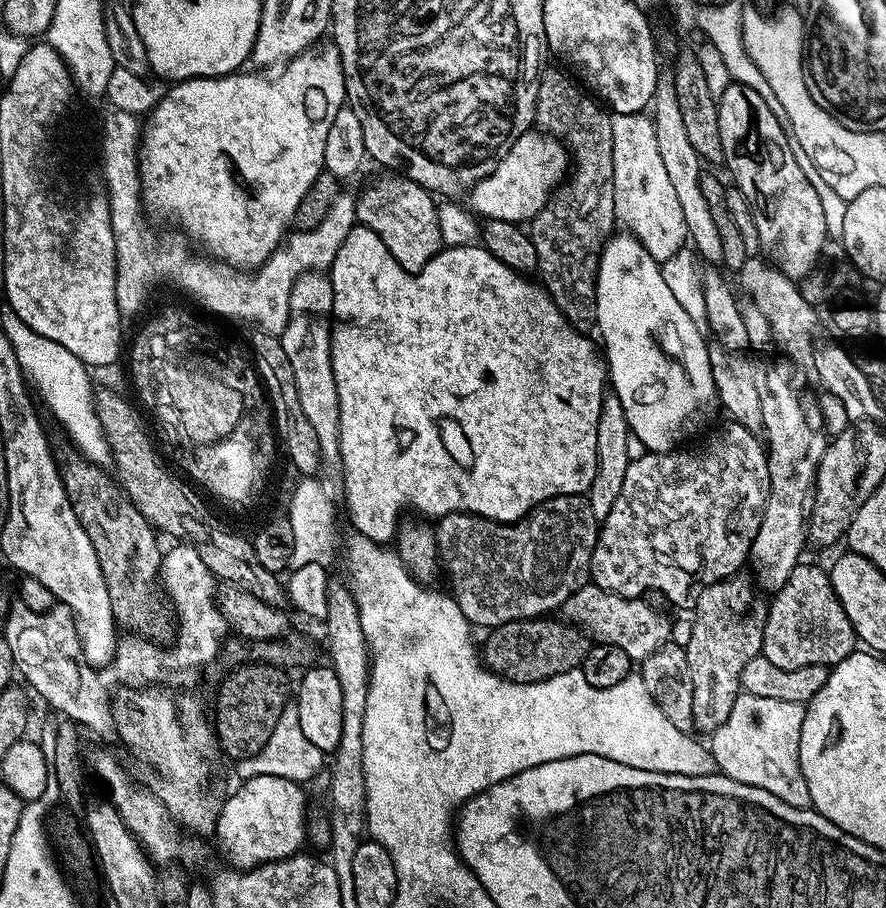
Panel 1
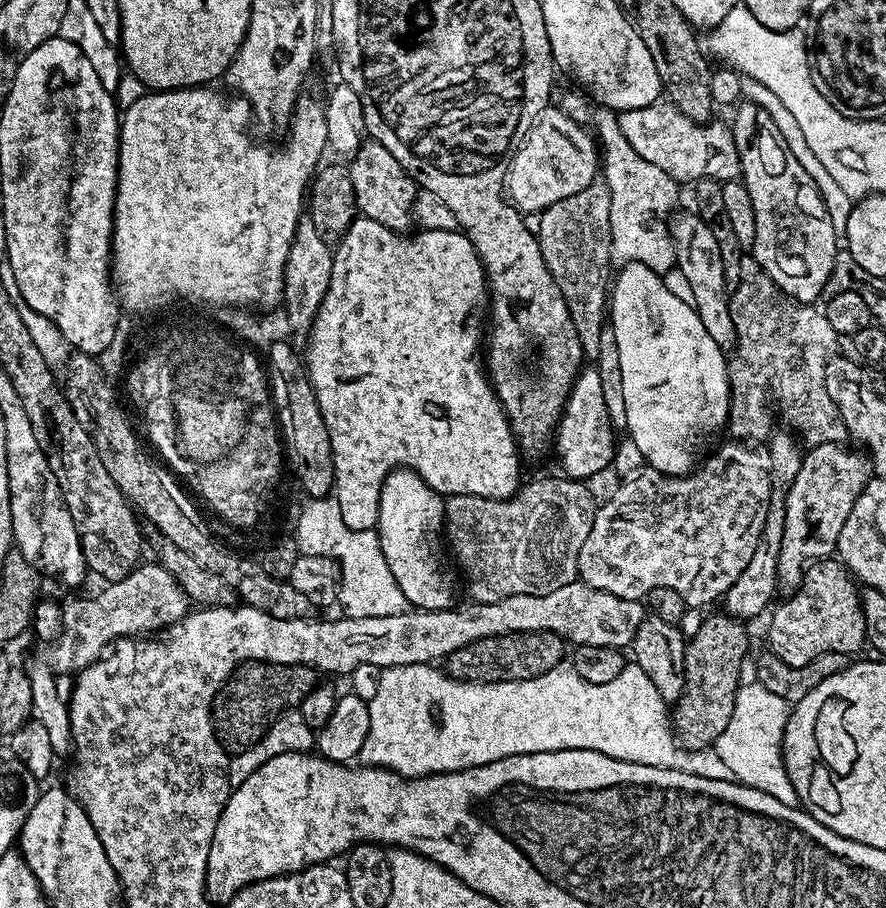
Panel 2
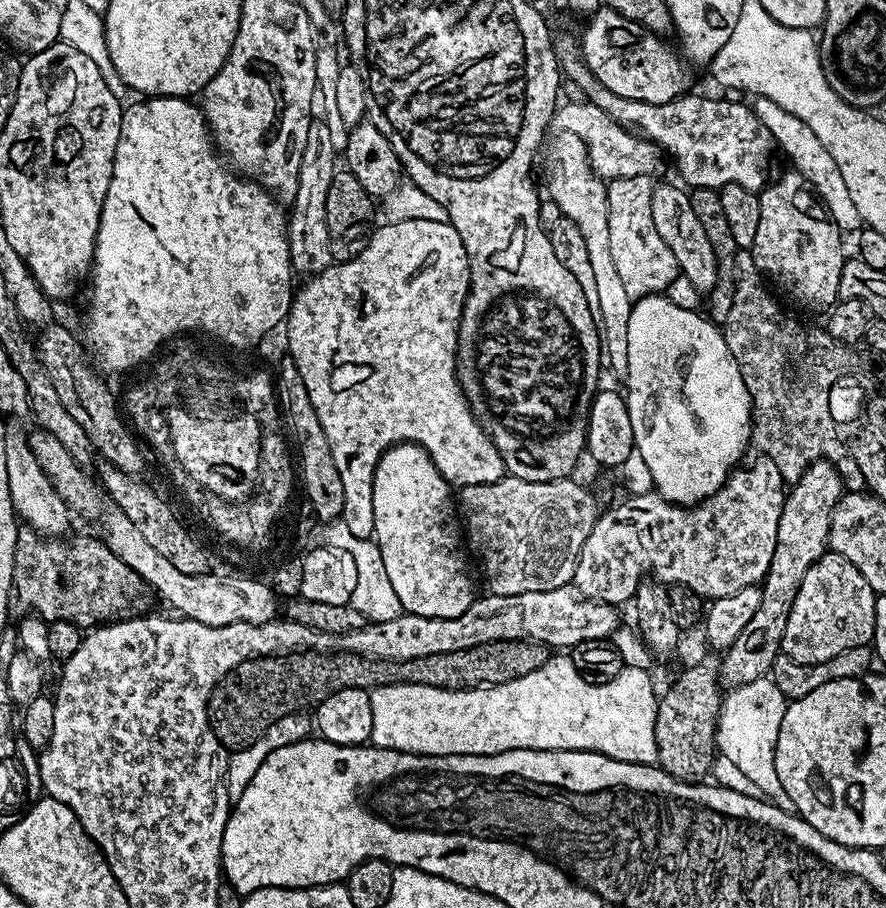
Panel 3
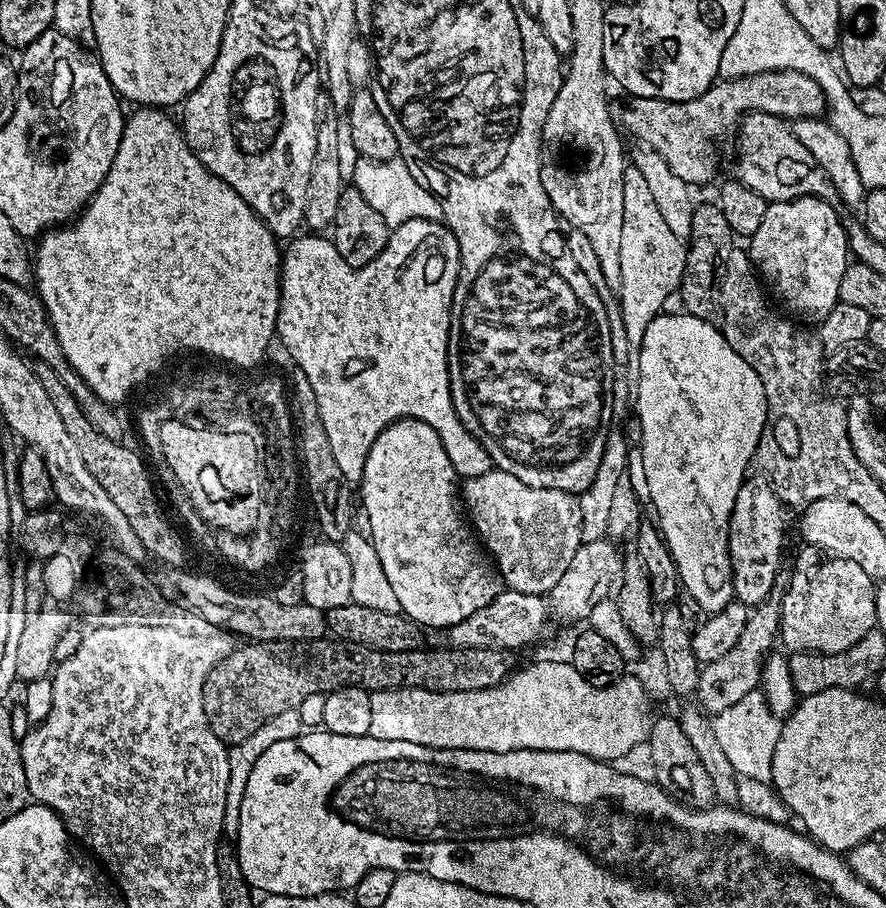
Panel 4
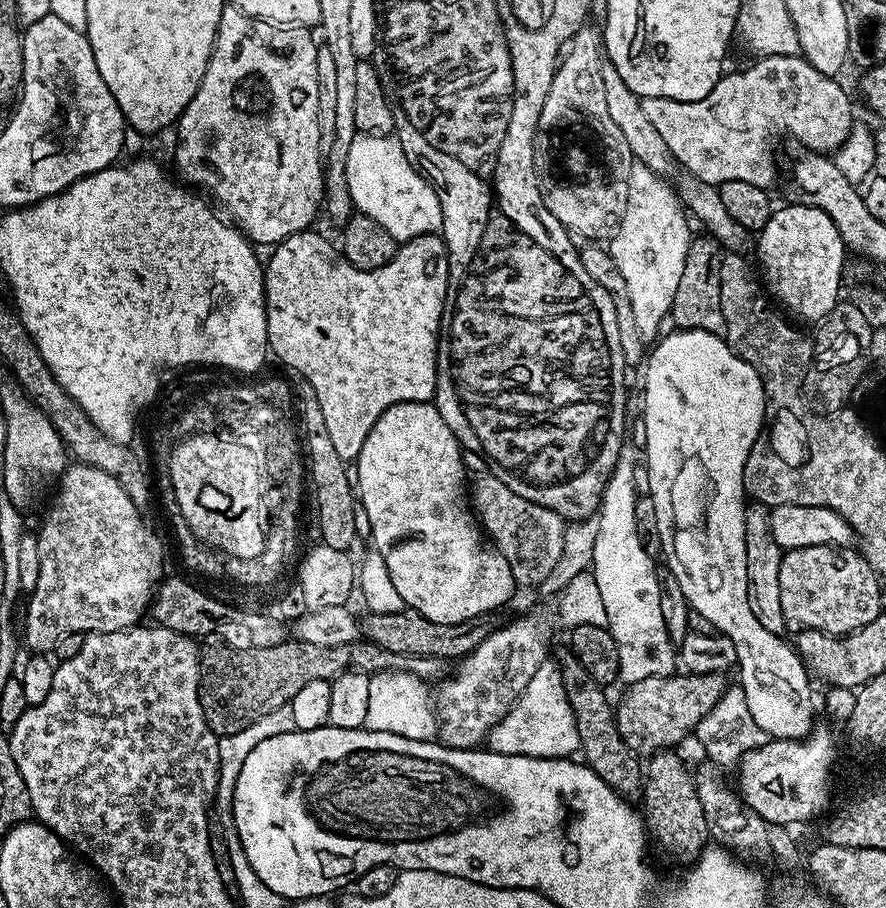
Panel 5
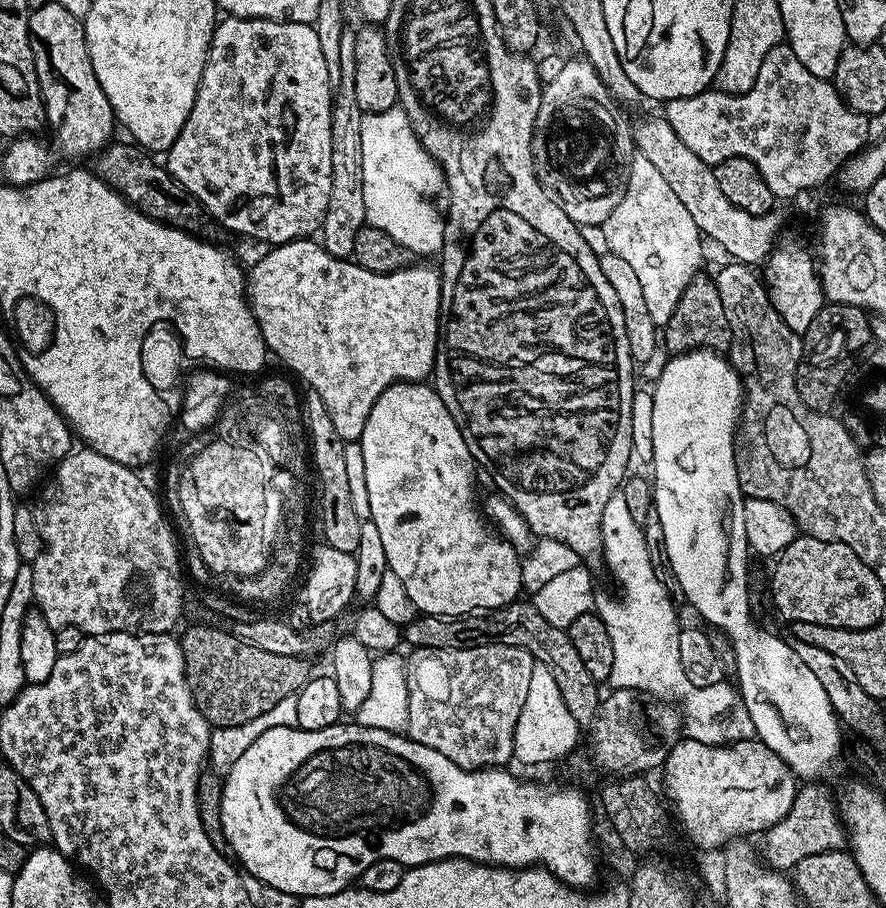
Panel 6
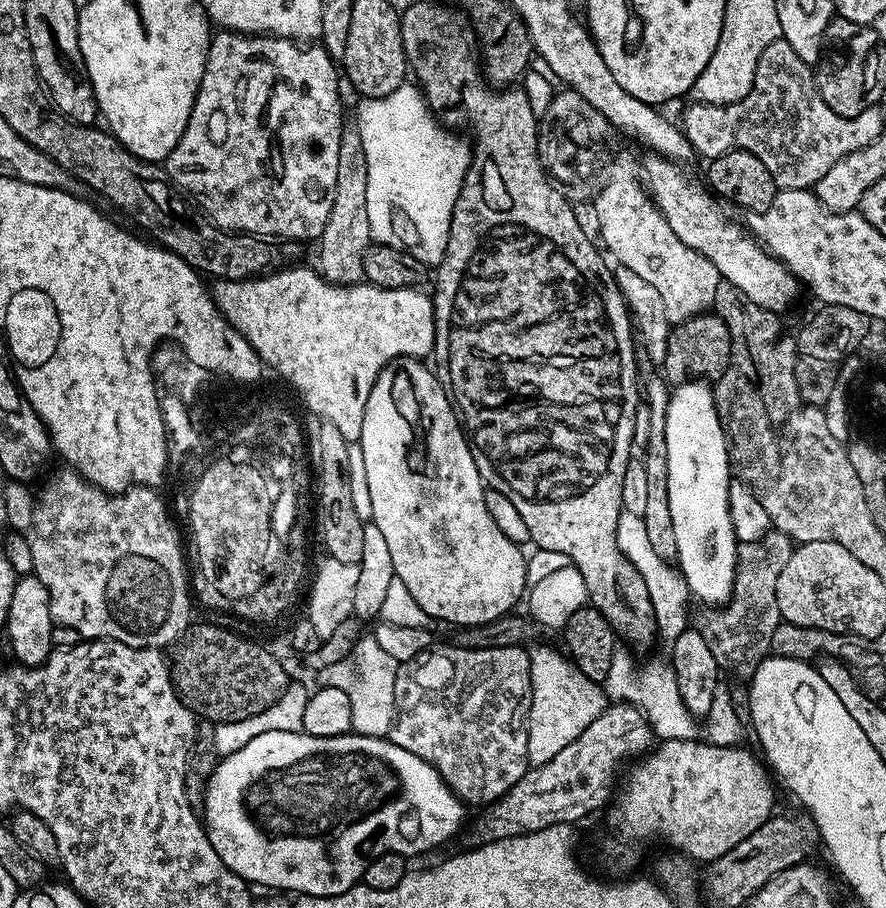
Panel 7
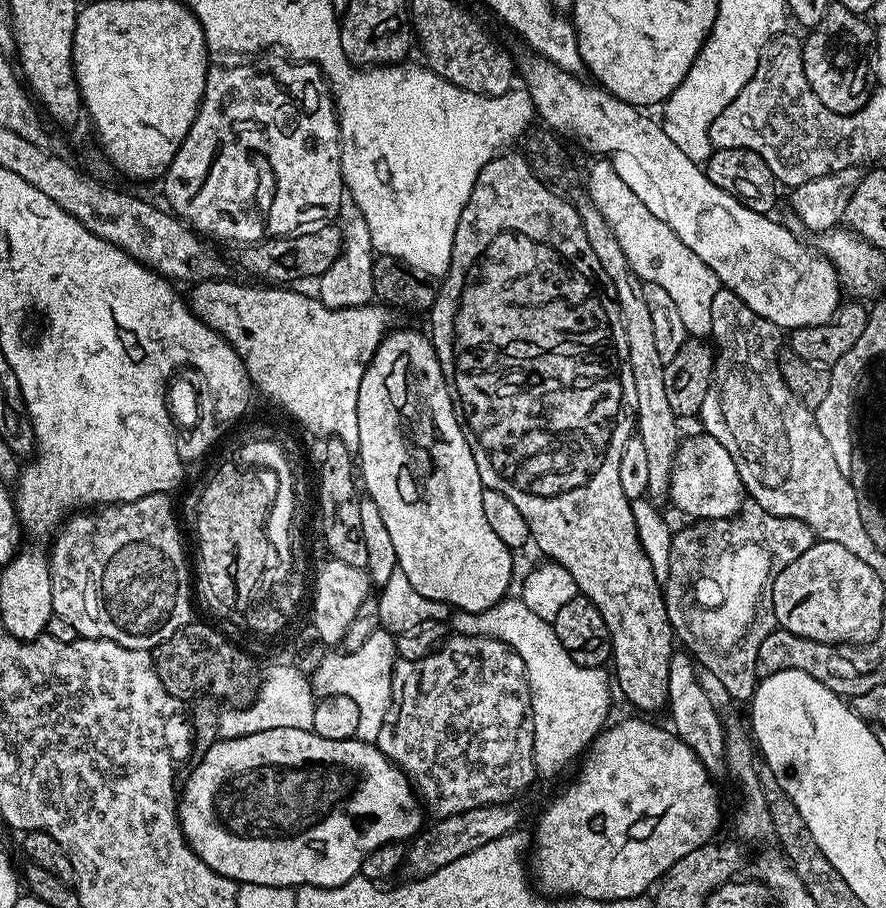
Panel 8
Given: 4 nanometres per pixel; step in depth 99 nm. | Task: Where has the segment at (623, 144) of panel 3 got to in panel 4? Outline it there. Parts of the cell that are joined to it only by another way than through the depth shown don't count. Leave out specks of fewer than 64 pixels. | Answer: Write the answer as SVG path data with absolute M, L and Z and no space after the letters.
M783 68L777 72L763 72L753 76L739 76L733 80L717 79L716 83L698 98L677 102L633 96L618 114L618 124L636 140L641 140L645 149L654 151L689 186L708 184L716 176L720 156L716 144L735 137L740 121L749 112L774 114L789 122L804 117L823 117L826 101L822 86L798 70Z

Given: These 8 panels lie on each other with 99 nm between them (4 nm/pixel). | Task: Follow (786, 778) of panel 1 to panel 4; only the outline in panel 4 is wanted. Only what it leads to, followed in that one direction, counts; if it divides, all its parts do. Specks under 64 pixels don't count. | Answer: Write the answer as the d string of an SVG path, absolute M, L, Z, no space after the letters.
M760 690L746 694L746 698L730 706L730 710L715 713L712 721L715 737L718 738L719 745L729 758L736 775L758 778L758 782L763 784L769 783L772 778L774 750L780 737L781 723L781 717L773 714L770 706L764 701L763 691Z

